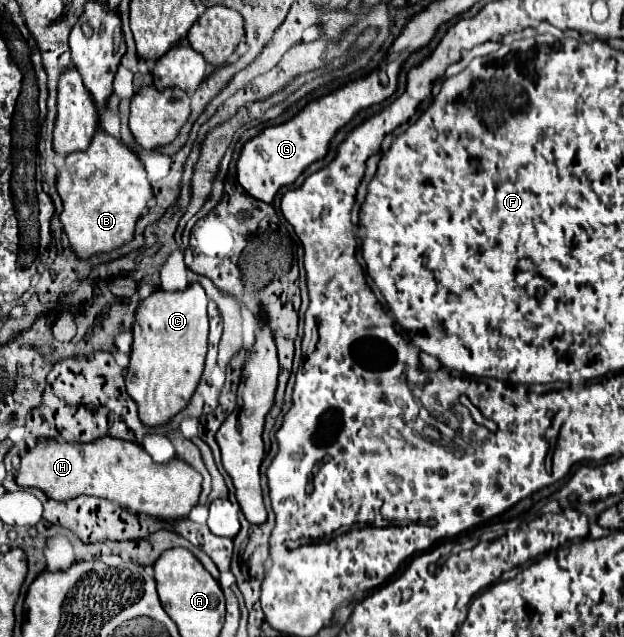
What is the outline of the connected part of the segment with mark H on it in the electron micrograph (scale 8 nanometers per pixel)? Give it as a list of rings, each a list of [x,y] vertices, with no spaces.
[[[100,437],[92,443],[38,443],[22,455],[16,483],[20,487],[36,487],[56,501],[92,495],[114,501],[128,511],[166,521],[188,517],[202,491],[202,475],[182,459],[154,463],[142,445],[114,437]]]

